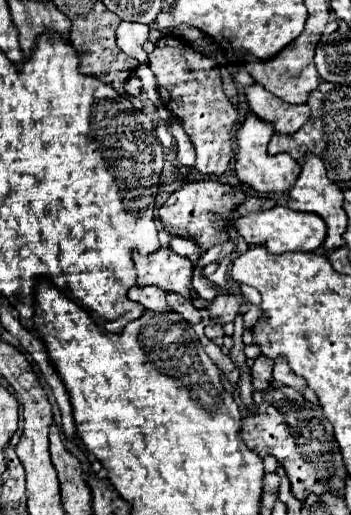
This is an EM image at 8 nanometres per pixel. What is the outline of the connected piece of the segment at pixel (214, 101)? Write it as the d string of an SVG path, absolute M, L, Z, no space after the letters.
M172 45L172 49L154 49L148 57L150 57L150 67L156 75L158 81L158 93L160 99L164 103L166 109L170 109L182 123L186 133L190 135L194 147L196 147L196 169L204 175L210 173L224 173L228 169L228 163L232 159L232 127L238 121L238 111L234 109L234 105L230 103L230 99L226 97L224 89L222 89L222 77L220 77L220 67L216 65L214 59L204 57L202 53L198 53L196 49L176 49L178 45Z

